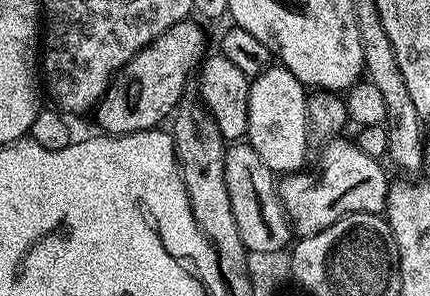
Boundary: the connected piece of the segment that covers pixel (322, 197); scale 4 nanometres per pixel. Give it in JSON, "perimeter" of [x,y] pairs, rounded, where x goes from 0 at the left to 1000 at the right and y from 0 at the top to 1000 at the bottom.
{"perimeter":[[[795,476],[763,480],[747,497],[749,588],[737,588],[735,578],[721,574],[723,568],[705,568],[681,588],[663,591],[647,615],[647,659],[656,669],[665,726],[674,733],[674,757],[686,794],[733,791],[812,723],[888,723],[895,713],[909,605],[898,601],[898,574],[886,561],[891,551],[842,510],[830,476]]]}

